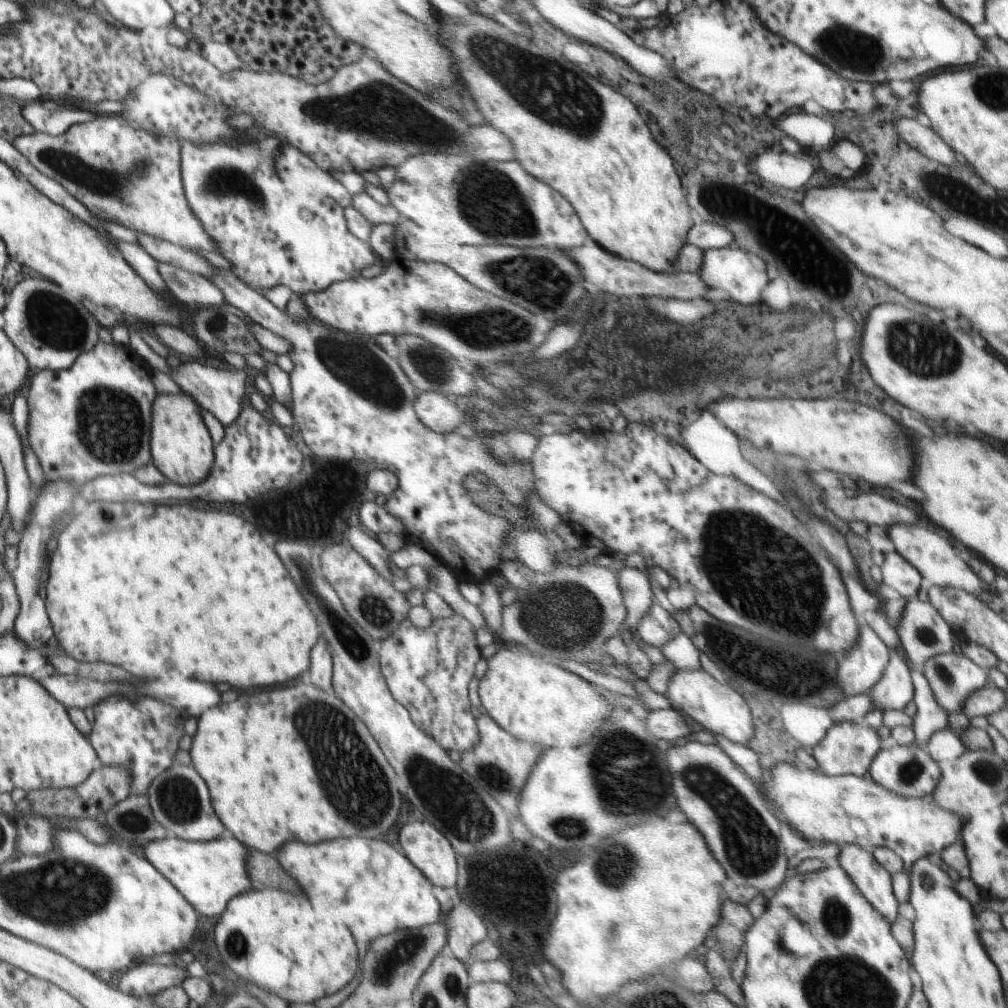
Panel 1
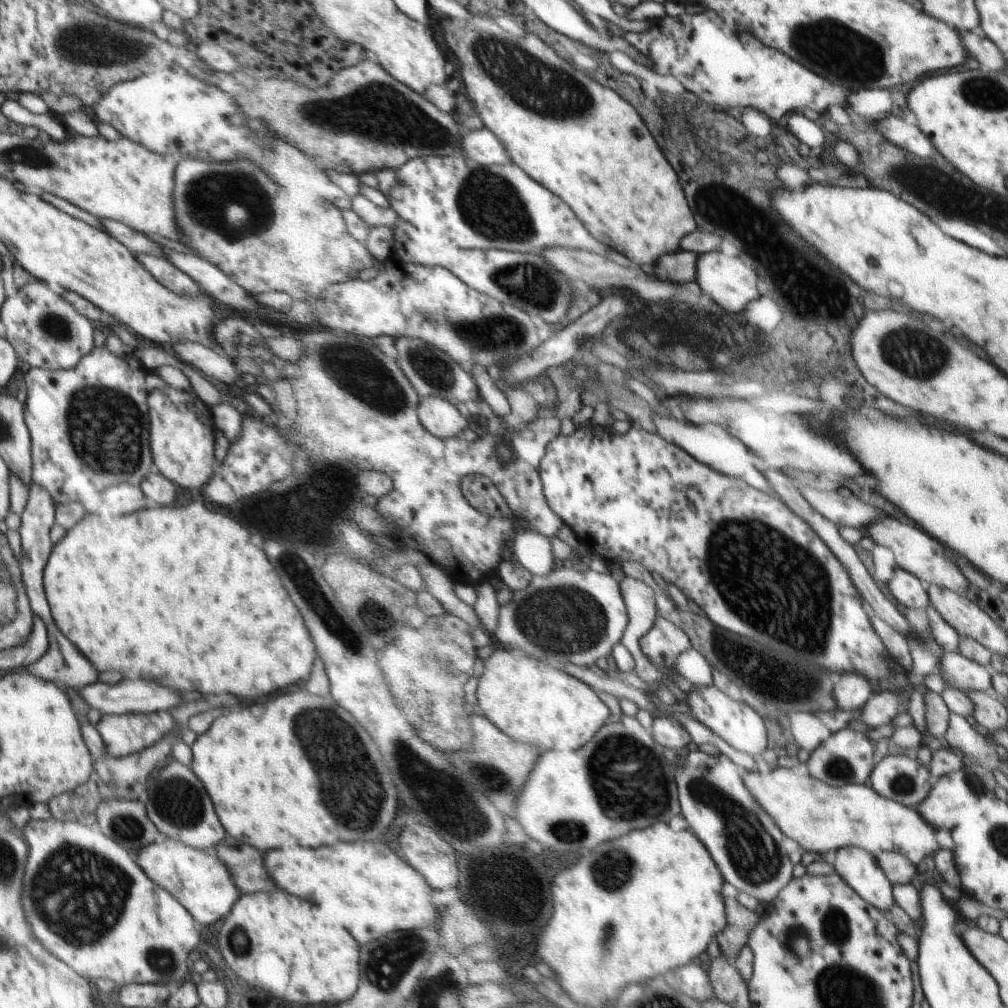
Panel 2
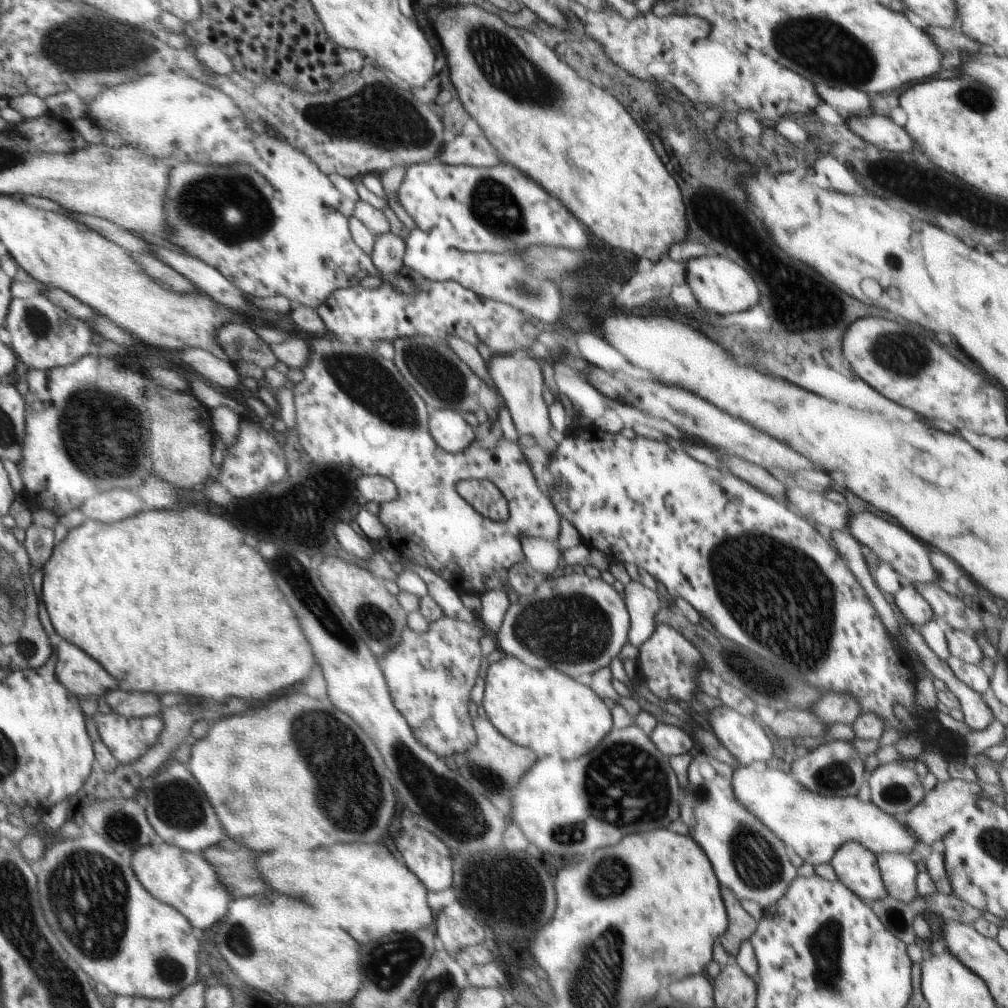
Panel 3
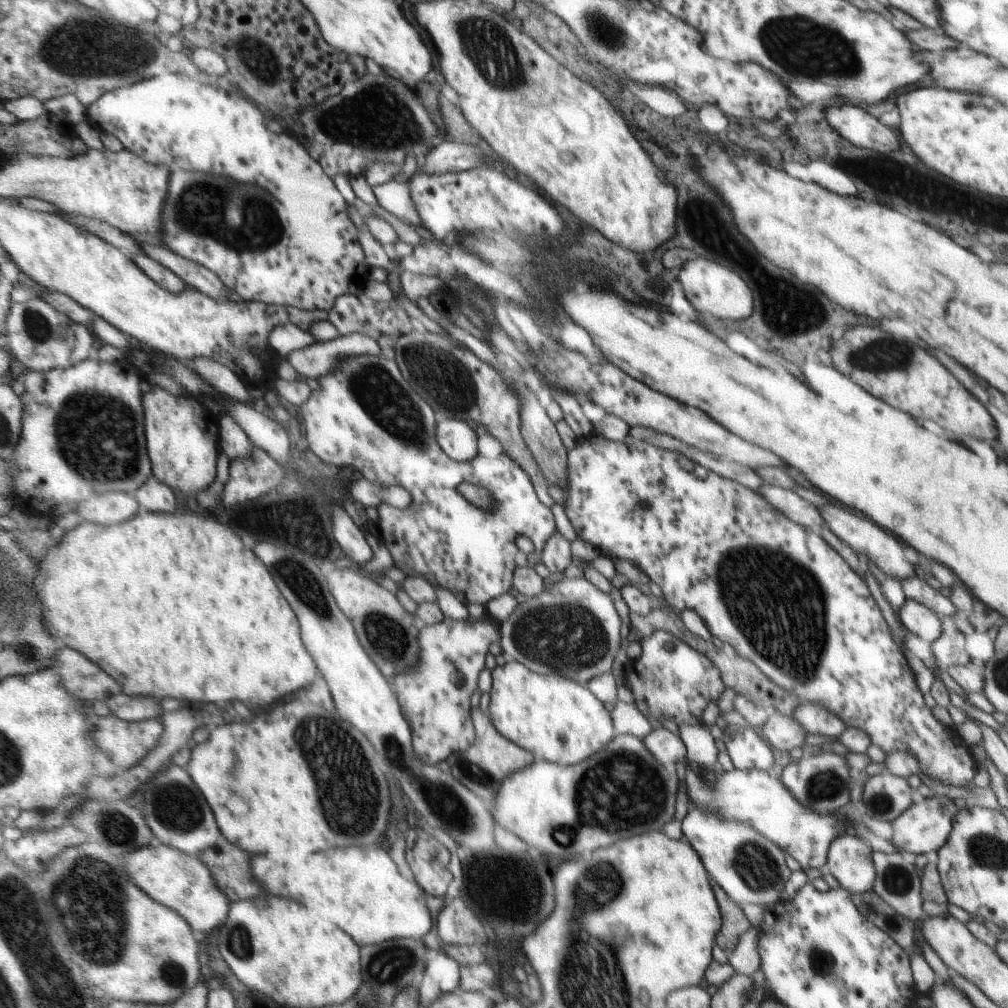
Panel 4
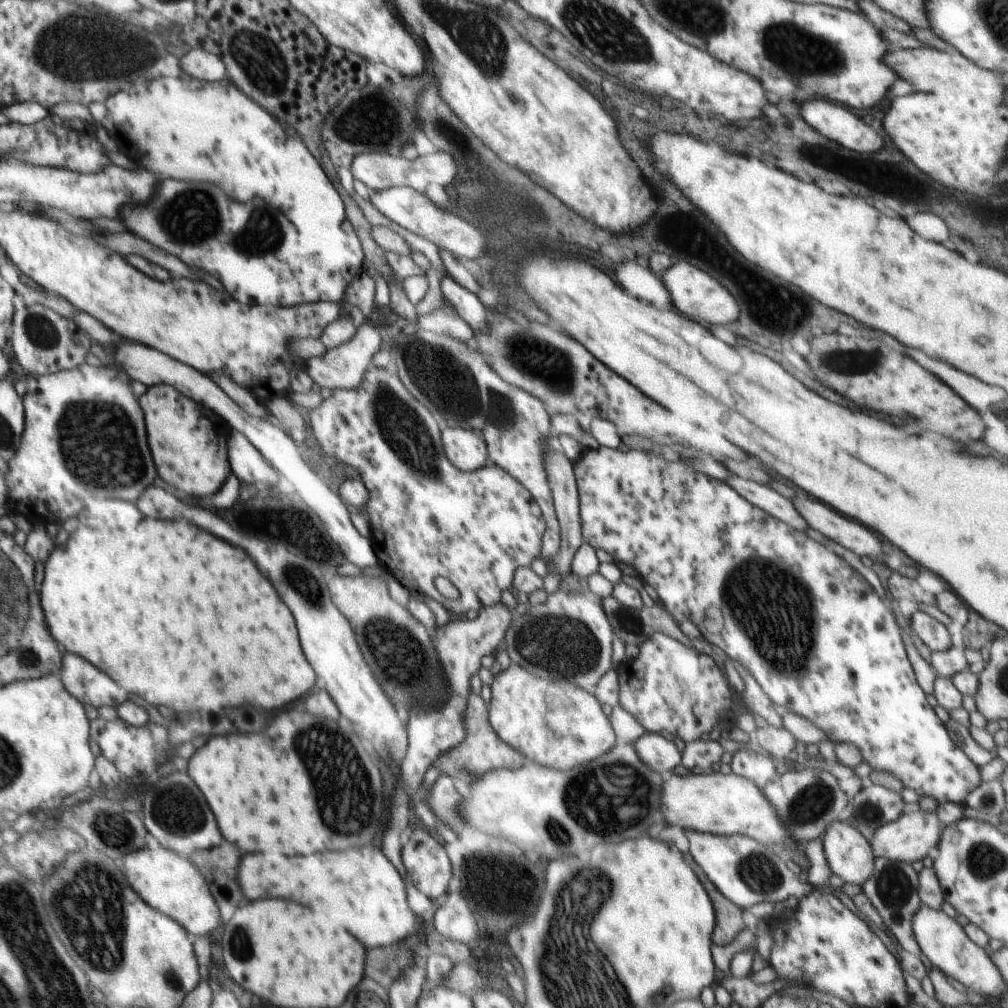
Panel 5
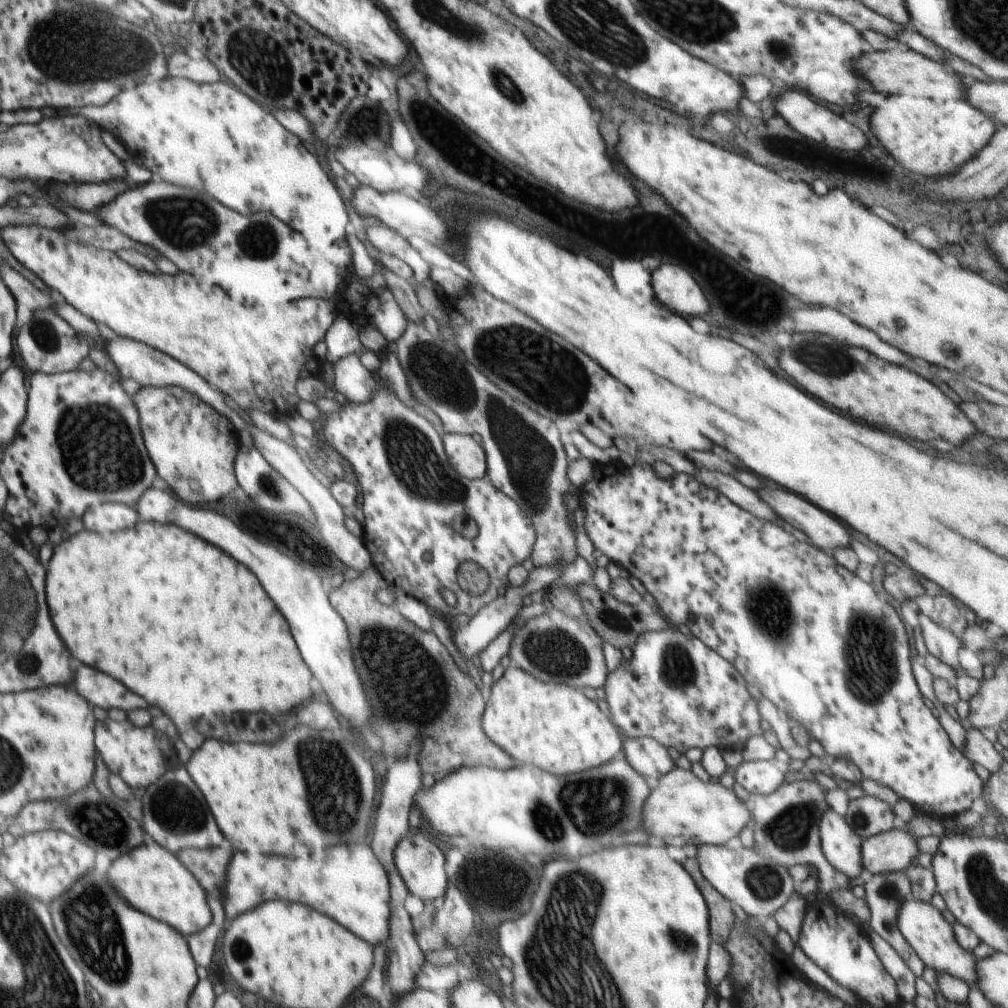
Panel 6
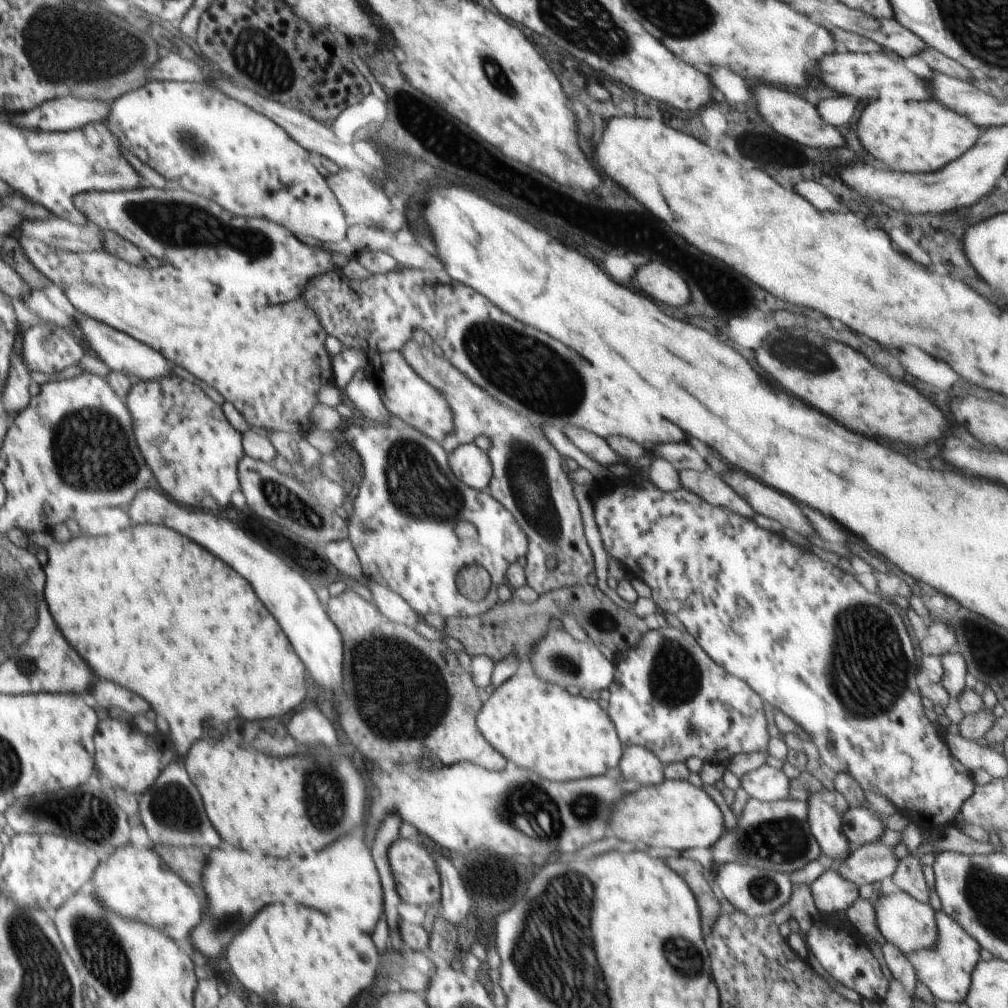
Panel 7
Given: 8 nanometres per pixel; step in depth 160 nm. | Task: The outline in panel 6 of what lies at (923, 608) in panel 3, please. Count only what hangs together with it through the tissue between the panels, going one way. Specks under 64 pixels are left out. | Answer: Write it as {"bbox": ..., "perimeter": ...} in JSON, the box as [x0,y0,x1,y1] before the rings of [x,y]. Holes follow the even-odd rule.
{"bbox":[919,614,963,674],"perimeter":[[[920,614],[919,623],[928,652],[958,674],[962,670],[959,661],[959,652],[963,648],[961,639],[926,615]]]}

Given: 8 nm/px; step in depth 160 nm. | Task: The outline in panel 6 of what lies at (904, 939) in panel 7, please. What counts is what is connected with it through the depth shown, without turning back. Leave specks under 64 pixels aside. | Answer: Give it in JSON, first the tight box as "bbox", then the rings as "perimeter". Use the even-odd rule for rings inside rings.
{"bbox":[897,898,977,987],"perimeter":[[[914,898],[906,899],[898,909],[897,927],[925,966],[938,972],[944,971],[954,975],[956,978],[961,978],[970,986],[975,987],[977,982],[975,978],[977,959],[974,957],[973,952],[965,951],[956,942],[951,924],[944,919],[942,913],[932,903]]]}

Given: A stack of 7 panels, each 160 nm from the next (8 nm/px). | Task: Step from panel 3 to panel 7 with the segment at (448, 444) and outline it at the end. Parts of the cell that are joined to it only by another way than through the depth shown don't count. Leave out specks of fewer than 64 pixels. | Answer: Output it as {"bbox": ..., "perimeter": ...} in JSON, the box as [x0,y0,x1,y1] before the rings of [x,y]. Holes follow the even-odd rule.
{"bbox":[447,442,493,491],"perimeter":[[[478,442],[458,445],[447,457],[457,479],[477,491],[488,489],[493,475],[492,463]]]}

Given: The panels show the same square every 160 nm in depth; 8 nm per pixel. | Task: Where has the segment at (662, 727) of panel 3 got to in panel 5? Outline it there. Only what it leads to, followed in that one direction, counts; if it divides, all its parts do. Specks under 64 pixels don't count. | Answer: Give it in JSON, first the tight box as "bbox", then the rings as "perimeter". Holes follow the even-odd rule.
{"bbox":[634,733,681,776],"perimeter":[[[657,733],[644,734],[636,740],[634,748],[646,766],[663,776],[671,774],[681,763],[681,753],[676,744]]]}

